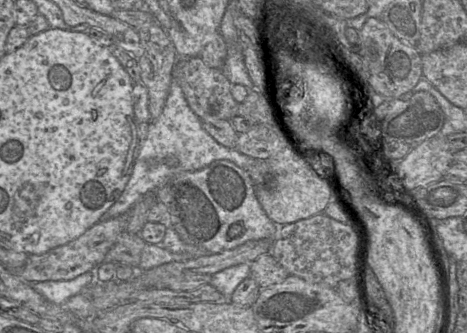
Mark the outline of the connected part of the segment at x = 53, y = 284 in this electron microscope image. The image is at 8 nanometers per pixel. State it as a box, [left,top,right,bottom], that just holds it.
[29,269,96,306]

